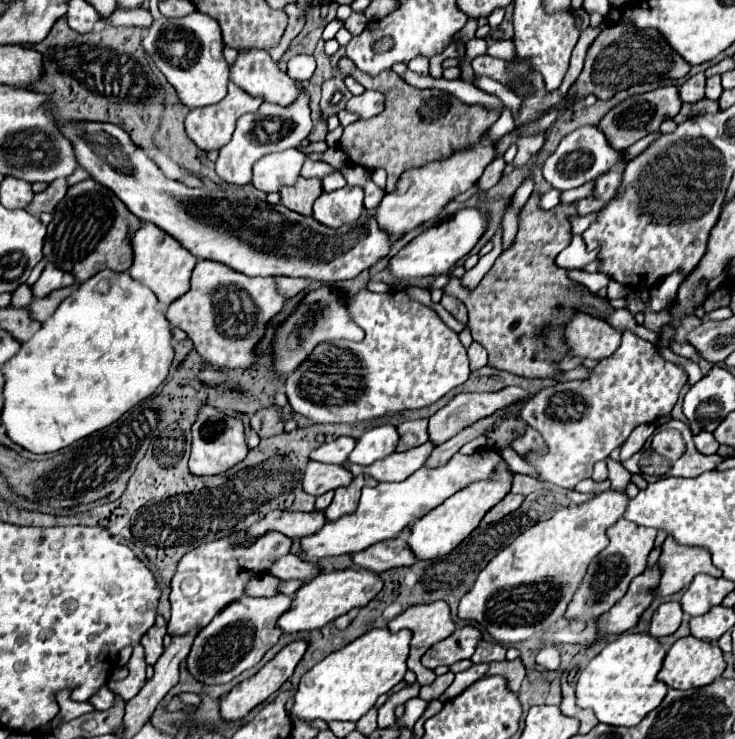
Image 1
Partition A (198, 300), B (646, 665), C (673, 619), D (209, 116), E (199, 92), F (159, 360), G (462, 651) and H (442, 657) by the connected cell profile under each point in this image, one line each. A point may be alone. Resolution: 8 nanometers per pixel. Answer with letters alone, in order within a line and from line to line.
A
B
C
D
E
F
G H

